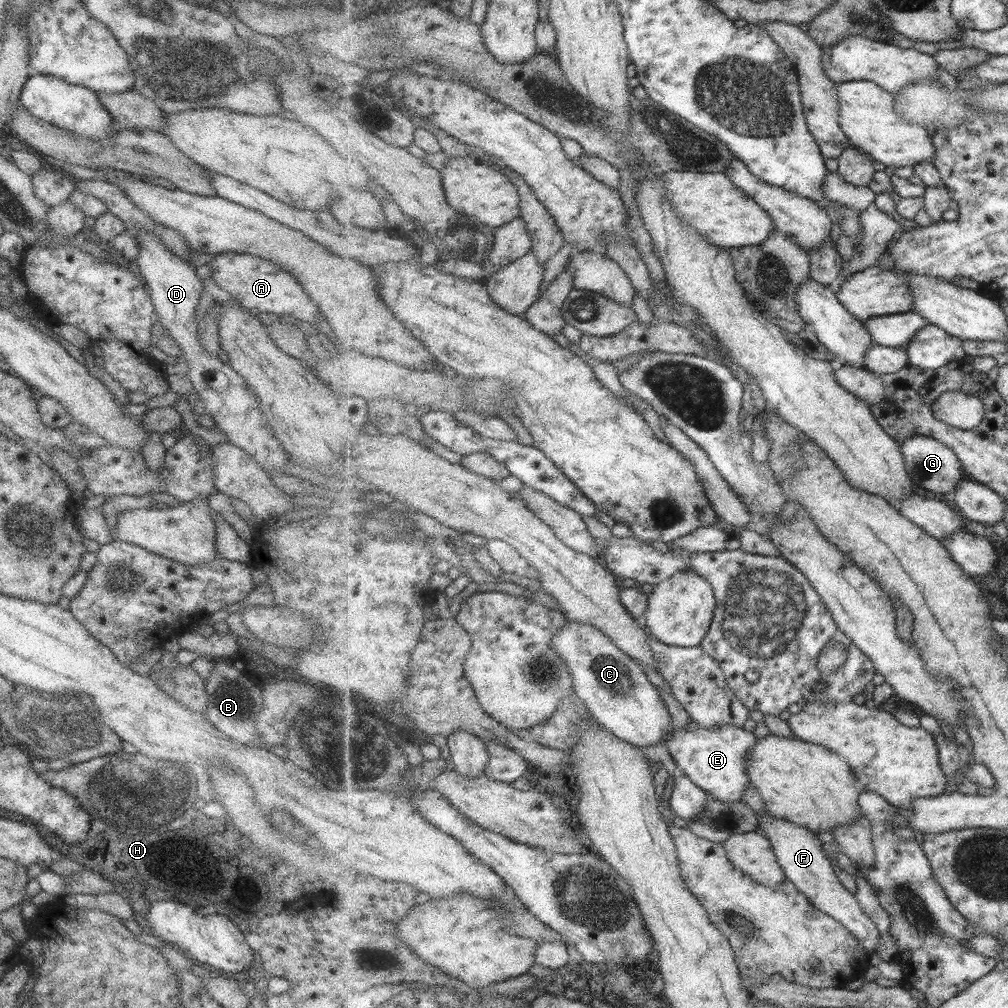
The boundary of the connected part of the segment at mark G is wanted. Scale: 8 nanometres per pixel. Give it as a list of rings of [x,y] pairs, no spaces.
[[[915,436],[915,438],[909,438],[905,442],[901,442],[900,446],[911,479],[915,484],[933,492],[937,497],[951,498],[955,493],[956,486],[967,476],[955,451],[948,448],[943,442],[935,440],[935,438]]]

